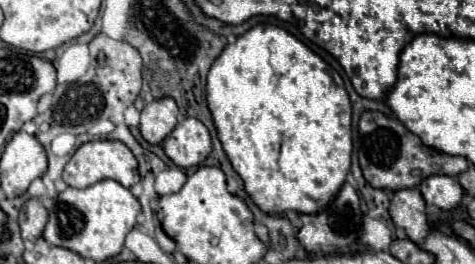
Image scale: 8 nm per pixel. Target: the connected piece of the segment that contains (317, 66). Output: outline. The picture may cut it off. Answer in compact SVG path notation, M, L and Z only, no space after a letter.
M259 23L255 27L251 27L249 31L245 31L243 35L237 37L235 43L227 45L221 55L215 59L215 63L209 69L207 75L207 105L209 111L213 115L219 139L223 143L223 149L229 157L229 161L233 163L233 169L241 175L243 183L245 183L245 191L251 195L251 199L267 213L281 213L281 211L299 211L299 213L307 213L309 205L313 207L313 197L311 193L319 189L319 185L323 187L335 187L339 189L341 183L345 183L345 177L349 173L351 167L351 101L349 95L343 87L343 79L329 69L329 65L315 53L311 51L303 41L299 41L295 35L291 35L289 31L285 31L283 27L277 25L265 25Z

